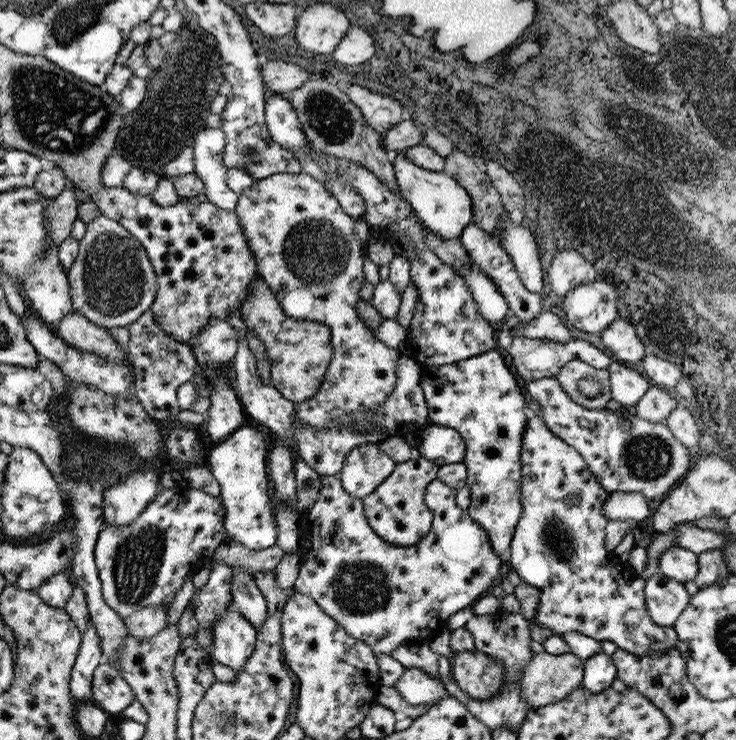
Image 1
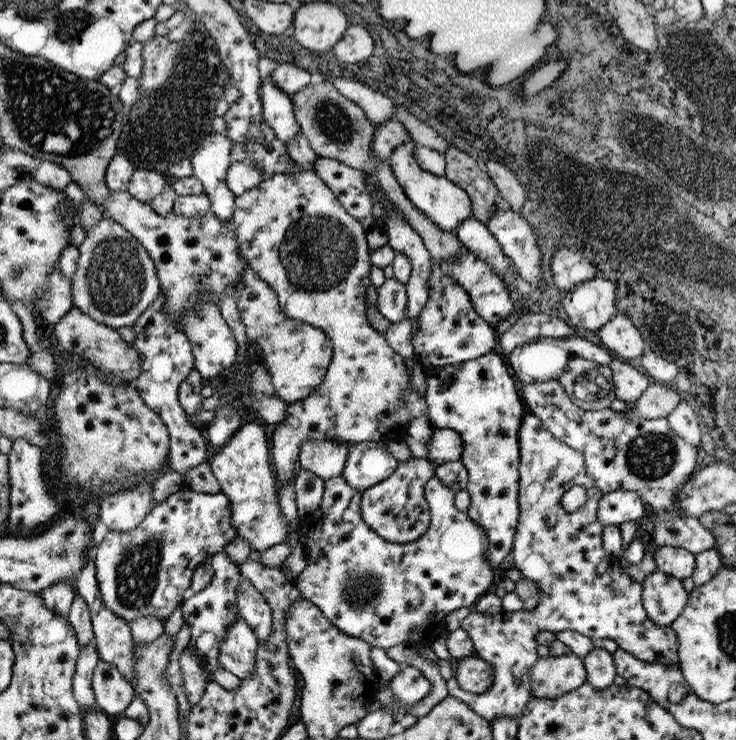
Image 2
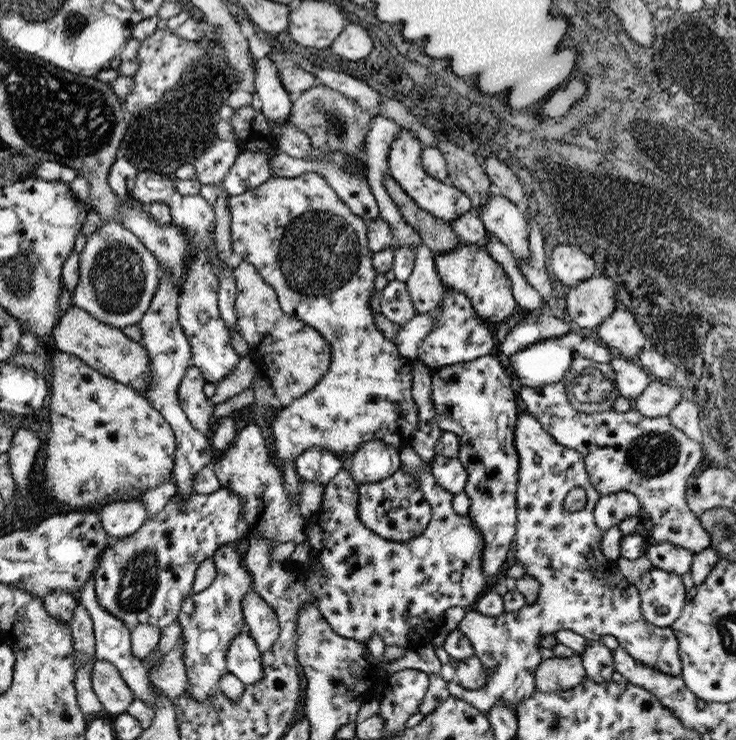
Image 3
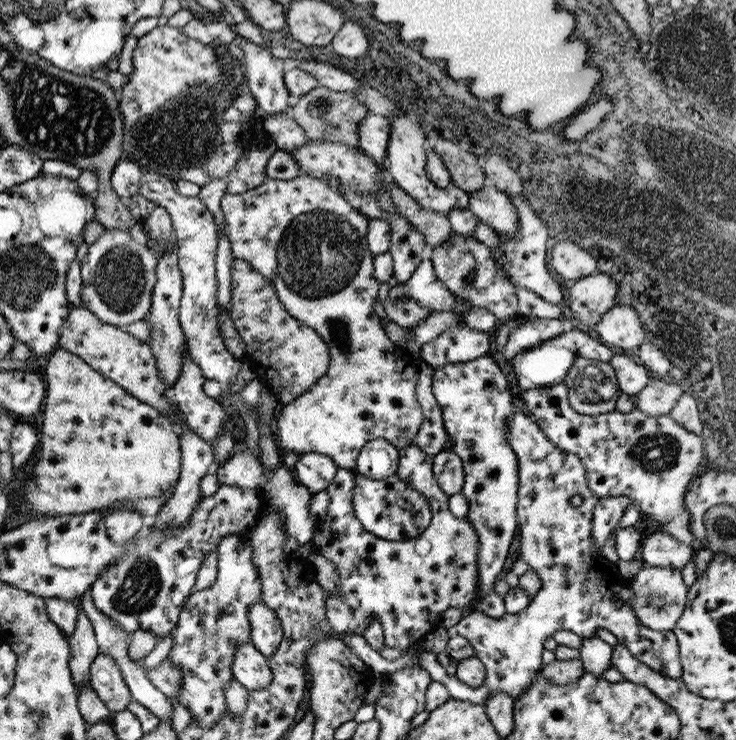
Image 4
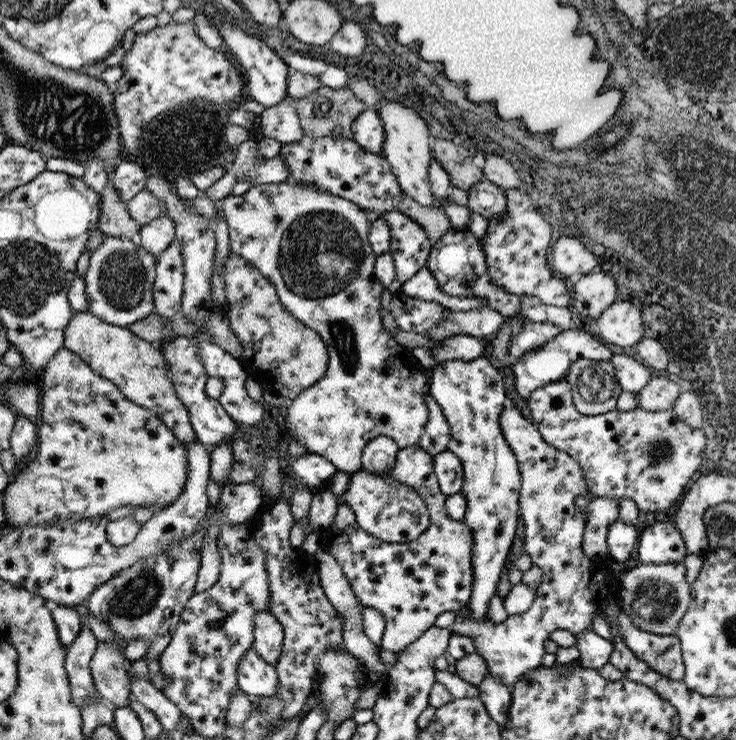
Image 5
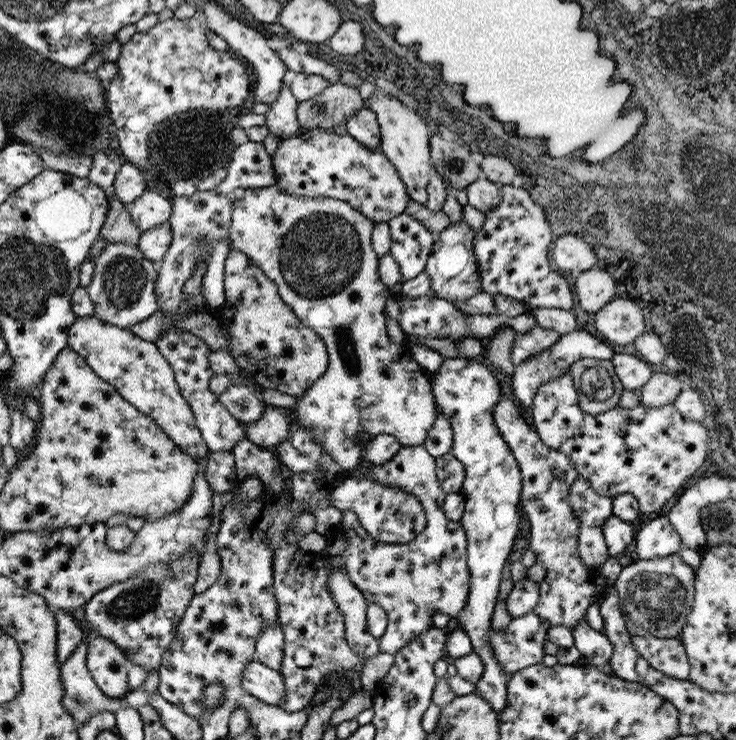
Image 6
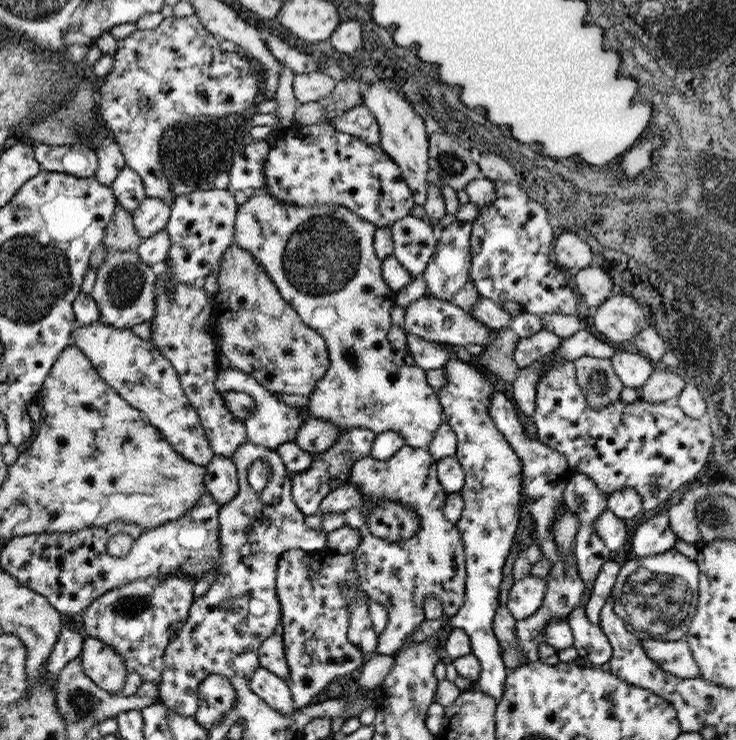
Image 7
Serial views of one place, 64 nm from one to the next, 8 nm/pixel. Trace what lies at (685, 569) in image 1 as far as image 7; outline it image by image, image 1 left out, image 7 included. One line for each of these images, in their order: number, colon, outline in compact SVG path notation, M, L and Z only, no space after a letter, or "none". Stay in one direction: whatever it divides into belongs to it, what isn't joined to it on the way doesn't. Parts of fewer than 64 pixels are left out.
2: M661 546L653 554L657 572L665 572L669 576L675 576L679 580L691 578L693 574L693 560L695 554L691 554L685 548L675 548L675 546Z
3: M653 540L647 546L645 556L653 564L653 568L675 572L679 576L689 572L691 558L693 558L693 554L687 548L675 546L671 542L653 542Z
4: M657 526L653 534L643 538L639 554L641 562L645 562L645 566L649 568L683 570L683 566L695 556L695 550L681 544L669 532L661 530L661 526Z
5: M655 520L639 534L637 560L641 564L681 564L687 548L681 532L671 524L671 520Z
6: M657 516L635 532L635 556L637 560L655 560L679 554L683 542L675 532L669 516Z
7: M655 514L647 518L643 524L639 524L631 534L631 550L637 558L663 554L667 550L675 548L675 532L671 530L671 522L667 514Z

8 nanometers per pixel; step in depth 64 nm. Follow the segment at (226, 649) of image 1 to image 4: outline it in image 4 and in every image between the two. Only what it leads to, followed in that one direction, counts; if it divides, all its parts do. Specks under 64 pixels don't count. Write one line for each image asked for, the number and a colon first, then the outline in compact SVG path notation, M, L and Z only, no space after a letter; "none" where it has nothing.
2: M237 618L227 628L219 648L221 648L219 666L231 672L241 682L249 680L255 668L255 658L259 648L259 638L255 638L255 630L251 630L251 626L247 626L245 620Z
3: M243 630L233 642L229 642L227 652L227 672L235 676L241 684L257 684L263 680L263 660L261 652L255 646L255 638L249 636L249 630Z
4: M251 640L237 650L231 668L235 682L241 684L247 692L267 688L273 678L271 668L267 666L267 658L255 650L255 646L251 646Z

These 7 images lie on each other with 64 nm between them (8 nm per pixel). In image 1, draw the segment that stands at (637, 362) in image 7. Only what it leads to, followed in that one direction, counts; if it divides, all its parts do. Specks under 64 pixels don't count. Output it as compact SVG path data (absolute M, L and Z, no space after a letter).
M613 362L609 368L609 390L611 398L621 404L625 410L633 410L633 406L645 396L647 392L647 380L643 374L637 374L627 368L627 364Z

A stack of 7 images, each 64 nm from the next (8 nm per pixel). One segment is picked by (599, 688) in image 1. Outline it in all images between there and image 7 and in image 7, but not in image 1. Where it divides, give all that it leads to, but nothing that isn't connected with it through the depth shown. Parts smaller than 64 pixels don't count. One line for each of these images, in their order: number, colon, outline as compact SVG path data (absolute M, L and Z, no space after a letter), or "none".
2: M601 646L593 648L585 658L583 658L583 666L587 670L587 684L603 690L607 686L613 684L615 680L615 666L613 666L613 656L603 650Z
3: M601 642L587 644L587 650L581 654L583 670L587 672L587 680L595 684L609 684L615 672L613 668L613 650L605 648Z
4: M585 638L579 648L579 662L583 662L585 672L601 678L611 668L611 654L613 648L601 638Z
5: M587 630L575 636L575 650L579 650L579 666L589 670L599 670L609 664L609 656L613 652L613 644L609 640L599 638L595 632Z
6: M585 622L577 624L577 628L573 630L573 648L581 654L581 660L577 664L585 668L605 666L613 656L613 646L607 642L607 638L591 630Z
7: M579 606L569 618L569 630L573 634L573 650L577 650L579 666L591 666L591 668L599 668L605 662L611 660L613 650L607 642L607 638L601 634L599 626L591 626L591 622L587 622L585 618L585 606Z

